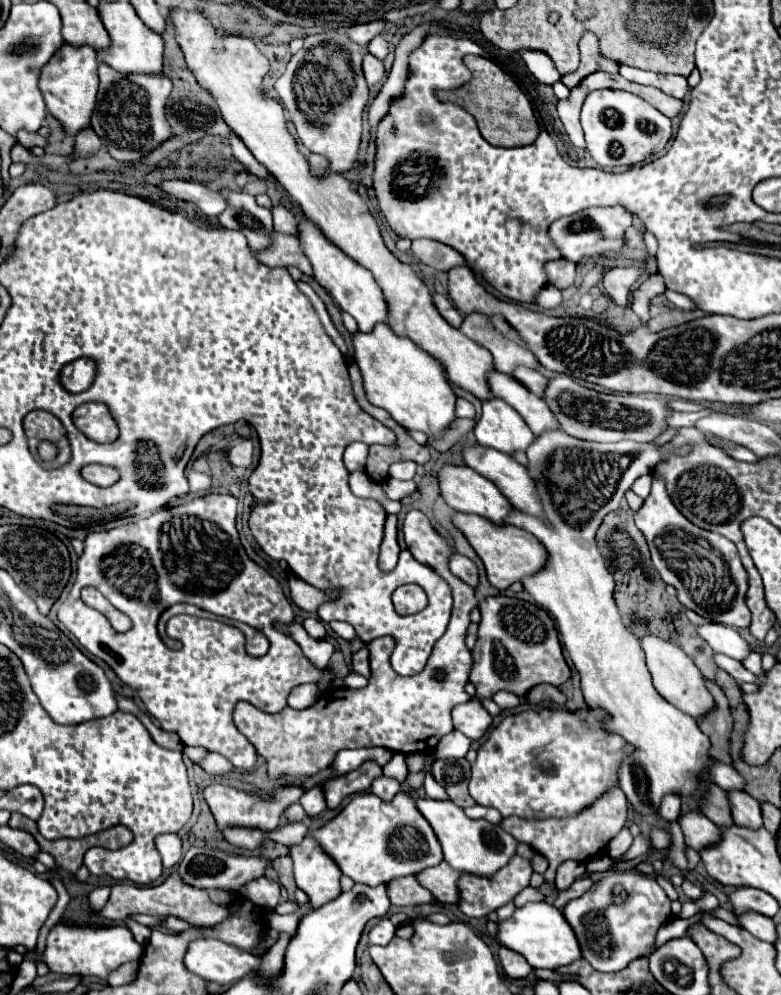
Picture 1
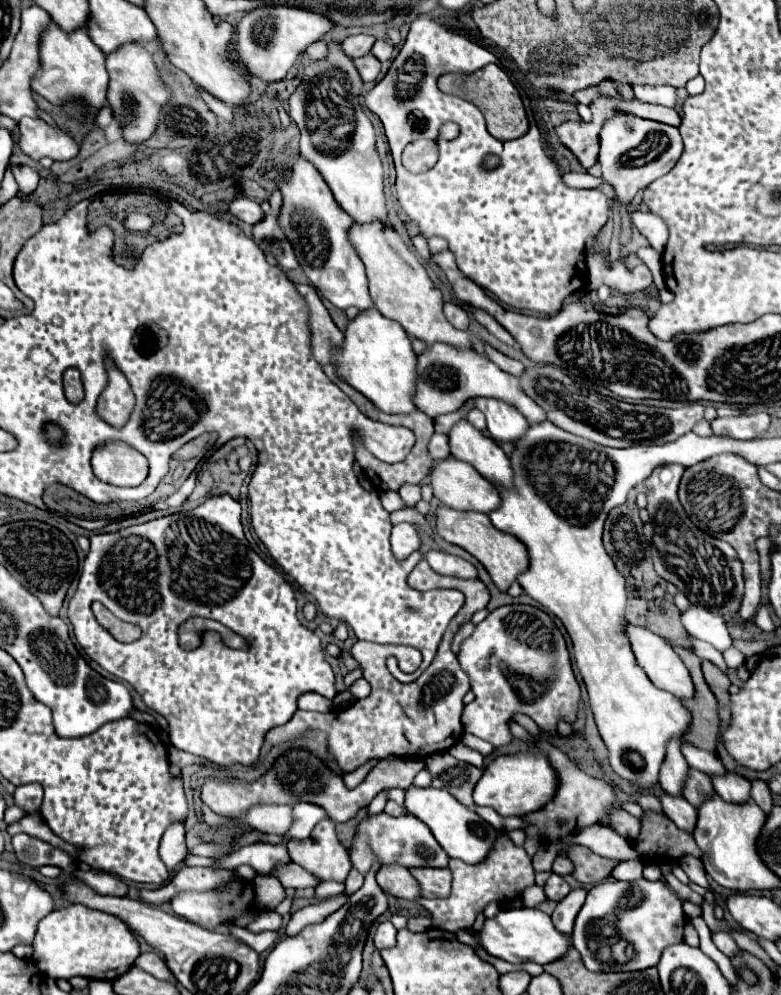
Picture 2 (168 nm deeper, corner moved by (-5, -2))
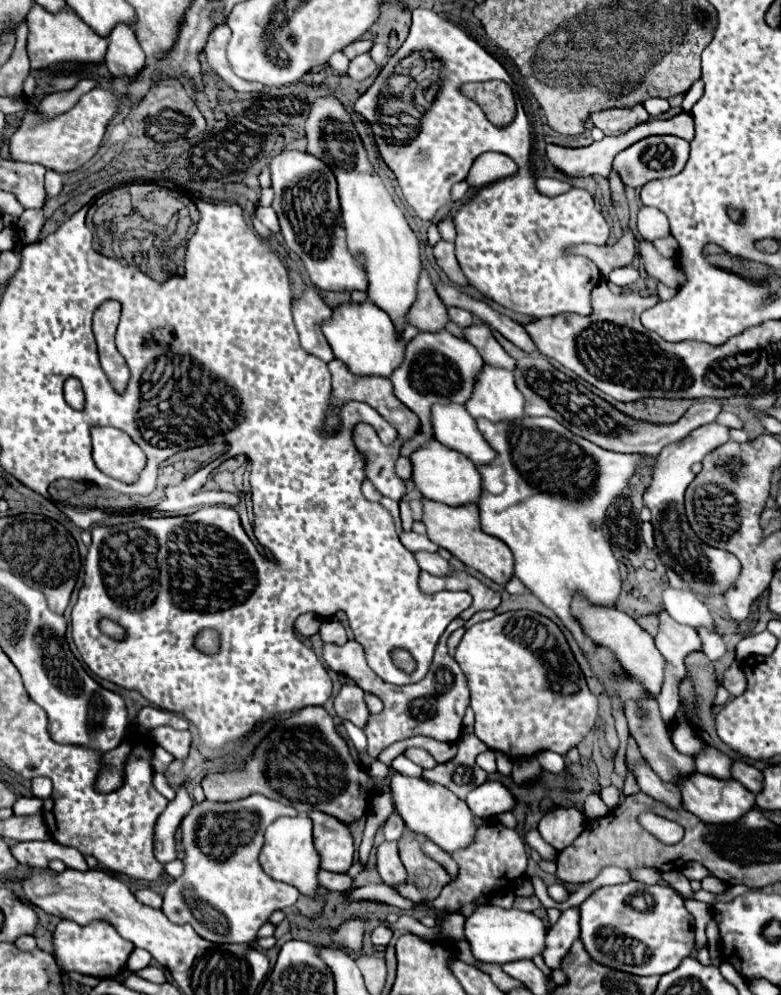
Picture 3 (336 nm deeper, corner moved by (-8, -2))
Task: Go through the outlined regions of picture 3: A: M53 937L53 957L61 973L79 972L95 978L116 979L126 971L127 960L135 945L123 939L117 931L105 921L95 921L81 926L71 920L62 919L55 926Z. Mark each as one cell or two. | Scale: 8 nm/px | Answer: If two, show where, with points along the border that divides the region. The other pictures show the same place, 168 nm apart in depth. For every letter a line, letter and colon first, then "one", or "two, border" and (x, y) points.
A: one

